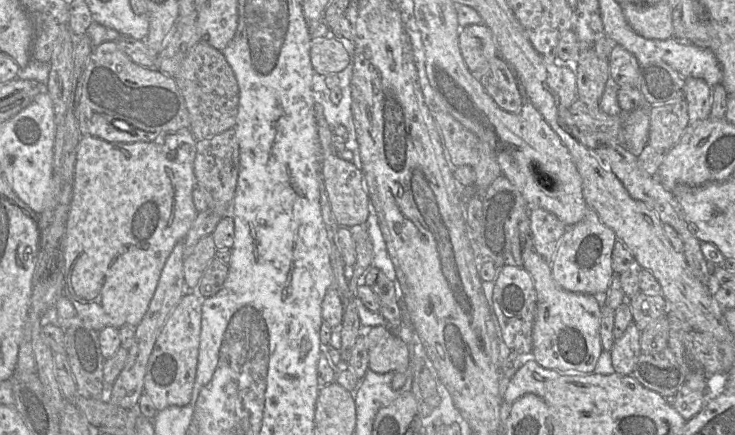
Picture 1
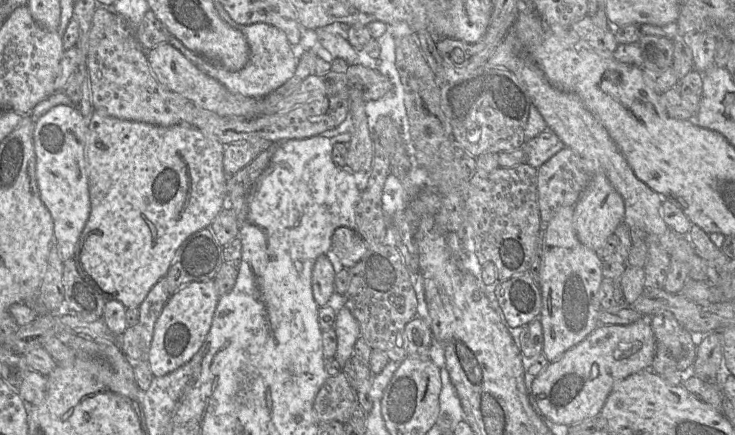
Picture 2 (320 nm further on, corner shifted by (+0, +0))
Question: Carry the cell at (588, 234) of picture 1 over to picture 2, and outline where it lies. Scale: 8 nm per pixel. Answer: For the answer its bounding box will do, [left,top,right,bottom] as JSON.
[573,173,625,252]

